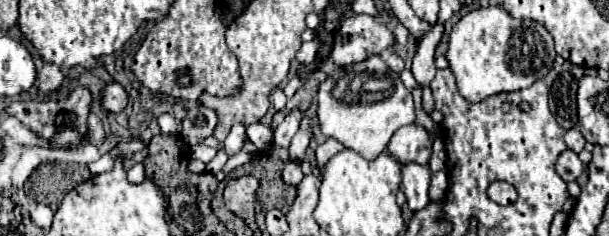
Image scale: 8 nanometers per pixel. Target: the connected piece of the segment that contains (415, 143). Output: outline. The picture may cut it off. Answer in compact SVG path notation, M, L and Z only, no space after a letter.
M420 124L402 126L388 142L388 154L392 154L398 162L418 162L428 164L432 154L432 136Z

